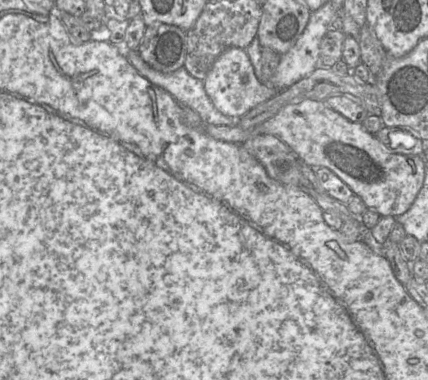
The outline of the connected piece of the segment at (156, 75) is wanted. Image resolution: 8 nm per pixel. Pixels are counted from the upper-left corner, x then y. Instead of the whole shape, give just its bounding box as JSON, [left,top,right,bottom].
[125,50,239,126]

